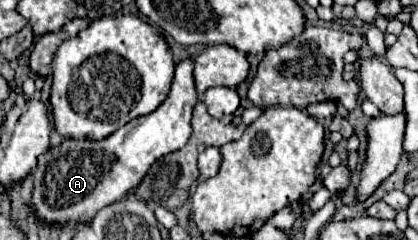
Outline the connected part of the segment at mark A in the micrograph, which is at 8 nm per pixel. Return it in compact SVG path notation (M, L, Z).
M192 59L180 61L166 101L156 111L140 119L132 119L110 137L100 141L64 139L62 145L48 149L38 159L38 167L32 171L34 191L30 205L38 219L50 223L88 223L102 207L128 195L156 159L184 147L192 135L190 117L198 103L192 69Z

